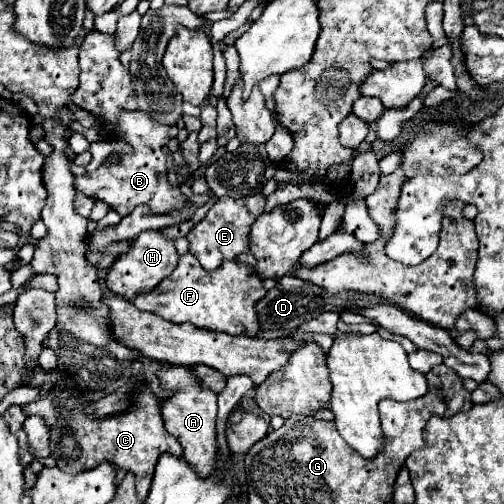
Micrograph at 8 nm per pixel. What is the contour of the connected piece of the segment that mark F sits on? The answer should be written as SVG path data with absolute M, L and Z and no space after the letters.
M190 255L178 259L176 269L150 293L140 293L132 303L142 309L156 313L170 323L192 323L194 327L208 331L222 331L228 335L256 337L260 321L256 315L256 303L266 295L258 275L252 275L252 267L238 265L236 261L224 261L216 271L206 271Z

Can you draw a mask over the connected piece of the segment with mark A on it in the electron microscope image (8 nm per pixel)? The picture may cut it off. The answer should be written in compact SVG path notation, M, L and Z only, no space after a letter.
M174 365L174 367L168 367L166 371L160 371L160 381L162 381L164 389L176 391L176 395L162 401L162 417L166 423L166 431L180 441L180 445L184 449L184 459L188 459L188 463L192 463L192 467L196 467L196 473L204 475L204 479L208 479L208 475L212 475L212 467L216 467L216 459L218 459L216 393L210 389L202 389L196 375L188 367L182 367L182 365Z

